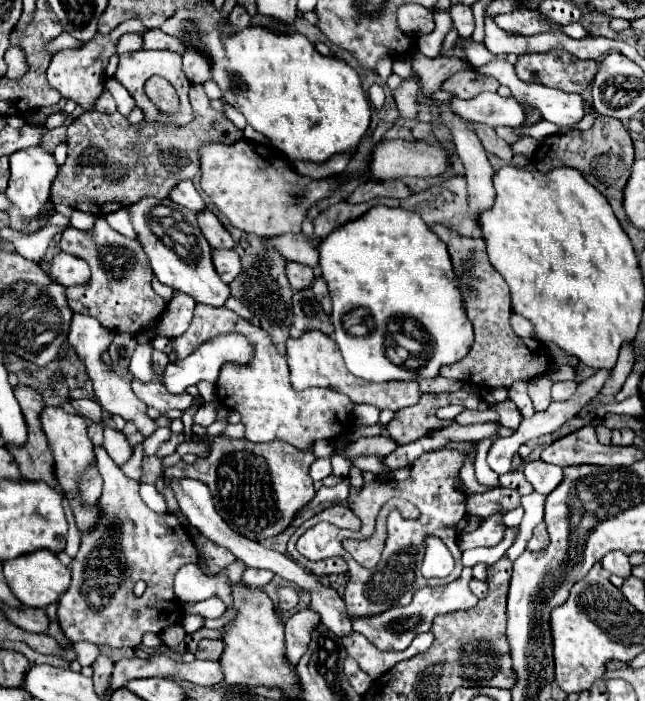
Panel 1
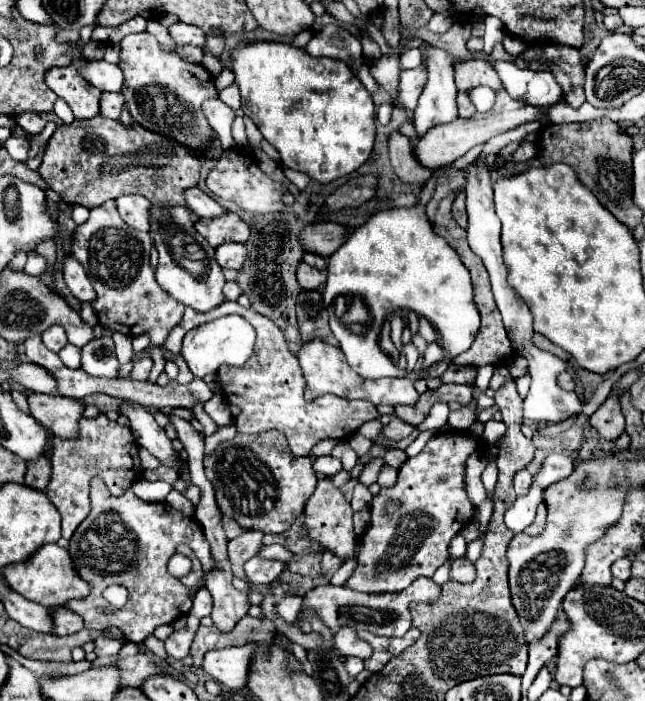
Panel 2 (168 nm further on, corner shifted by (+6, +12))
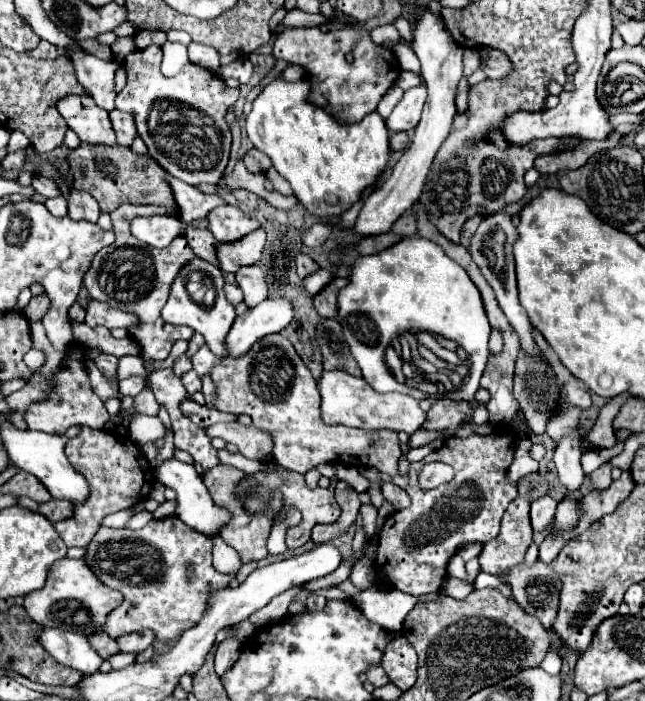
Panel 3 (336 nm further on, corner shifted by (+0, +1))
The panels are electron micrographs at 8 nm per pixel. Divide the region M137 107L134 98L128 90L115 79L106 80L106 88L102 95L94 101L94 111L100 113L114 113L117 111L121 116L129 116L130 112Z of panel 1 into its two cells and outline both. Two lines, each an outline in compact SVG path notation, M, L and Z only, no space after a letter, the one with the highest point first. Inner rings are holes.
M108 78L108 80L106 80L106 89L113 95L117 105L117 112L121 114L121 116L129 116L130 112L137 107L132 95L115 79Z
M106 88L103 89L102 95L94 101L93 109L100 113L114 113L114 111L117 111L117 105L110 91L107 91Z

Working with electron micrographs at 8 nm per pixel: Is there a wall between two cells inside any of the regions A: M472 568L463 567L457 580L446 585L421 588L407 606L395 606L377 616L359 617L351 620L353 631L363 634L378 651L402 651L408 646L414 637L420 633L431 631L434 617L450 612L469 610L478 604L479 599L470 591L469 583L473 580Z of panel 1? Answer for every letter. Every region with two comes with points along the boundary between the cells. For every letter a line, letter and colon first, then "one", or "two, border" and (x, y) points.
A: one

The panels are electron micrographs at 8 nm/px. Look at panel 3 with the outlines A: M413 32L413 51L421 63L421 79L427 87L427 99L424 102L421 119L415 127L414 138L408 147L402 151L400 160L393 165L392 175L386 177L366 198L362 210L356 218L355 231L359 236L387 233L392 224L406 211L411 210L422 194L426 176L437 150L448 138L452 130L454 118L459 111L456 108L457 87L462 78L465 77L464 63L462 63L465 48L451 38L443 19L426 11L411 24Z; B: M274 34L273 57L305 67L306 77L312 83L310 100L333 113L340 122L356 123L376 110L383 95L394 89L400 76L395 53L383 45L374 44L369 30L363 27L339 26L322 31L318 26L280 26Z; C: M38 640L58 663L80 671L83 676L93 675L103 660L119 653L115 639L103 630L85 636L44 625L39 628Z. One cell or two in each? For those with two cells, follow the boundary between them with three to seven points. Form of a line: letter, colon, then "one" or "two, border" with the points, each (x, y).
A: one
B: one
C: two, border (86, 636), (85, 639), (89, 645), (103, 659)

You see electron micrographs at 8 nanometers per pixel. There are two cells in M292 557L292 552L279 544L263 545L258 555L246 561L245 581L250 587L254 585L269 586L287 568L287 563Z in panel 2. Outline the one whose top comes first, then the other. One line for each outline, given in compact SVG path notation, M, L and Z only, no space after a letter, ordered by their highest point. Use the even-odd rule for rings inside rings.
M279 544L274 545L263 545L260 549L258 555L264 558L271 558L276 560L281 560L284 563L289 563L292 559L292 552L289 552L287 548L280 546Z
M256 555L246 561L246 565L244 566L245 581L250 587L254 585L269 586L271 582L278 579L286 568L287 563L281 560Z

